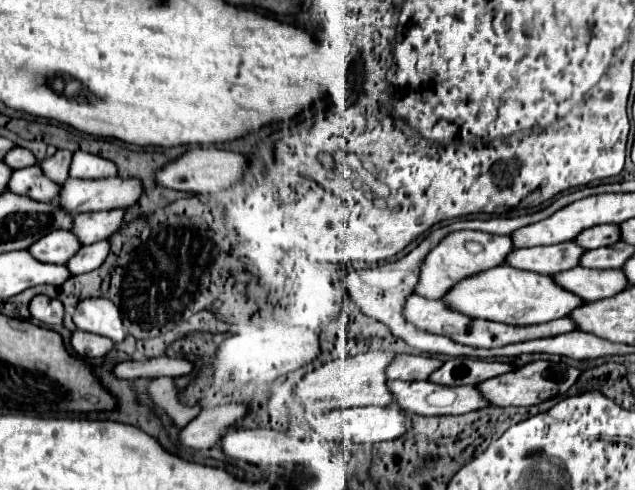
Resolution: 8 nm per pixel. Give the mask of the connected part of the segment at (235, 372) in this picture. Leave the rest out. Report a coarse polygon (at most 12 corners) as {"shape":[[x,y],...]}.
{"shape":[[248,327],[220,345],[216,377],[272,381],[318,357],[302,327]]}

